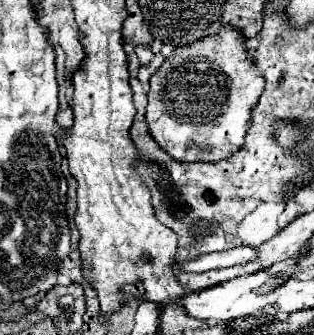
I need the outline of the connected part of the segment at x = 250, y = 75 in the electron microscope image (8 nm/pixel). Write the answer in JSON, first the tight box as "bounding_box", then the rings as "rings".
{"bounding_box":[148,28,264,162],"rings":[[[222,28],[216,36],[176,48],[150,78],[148,132],[168,156],[180,162],[218,162],[240,150],[264,78],[244,48],[244,36]]]}

